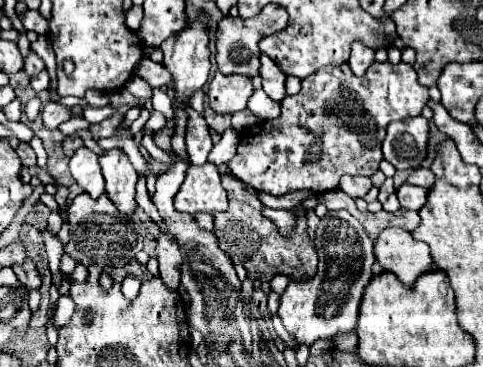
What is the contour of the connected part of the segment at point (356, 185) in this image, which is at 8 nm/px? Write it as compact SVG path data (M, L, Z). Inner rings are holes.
M342 176L338 188L352 198L364 198L366 192L372 188L372 180L366 176Z

